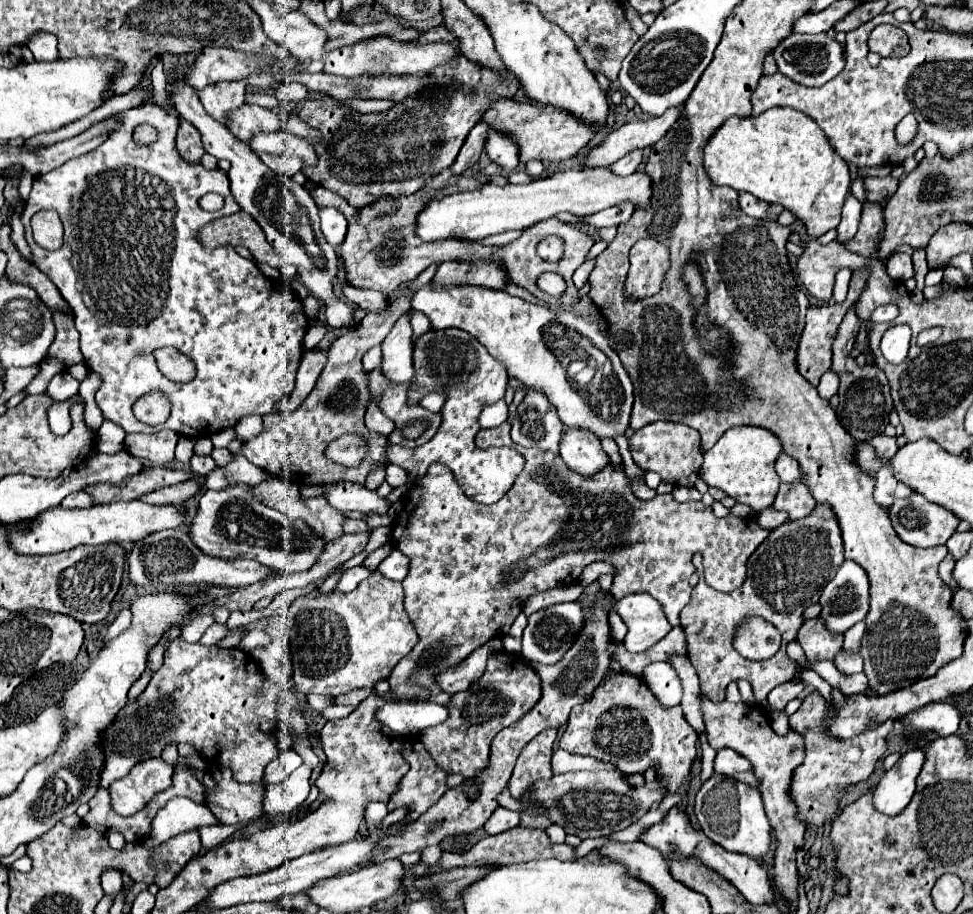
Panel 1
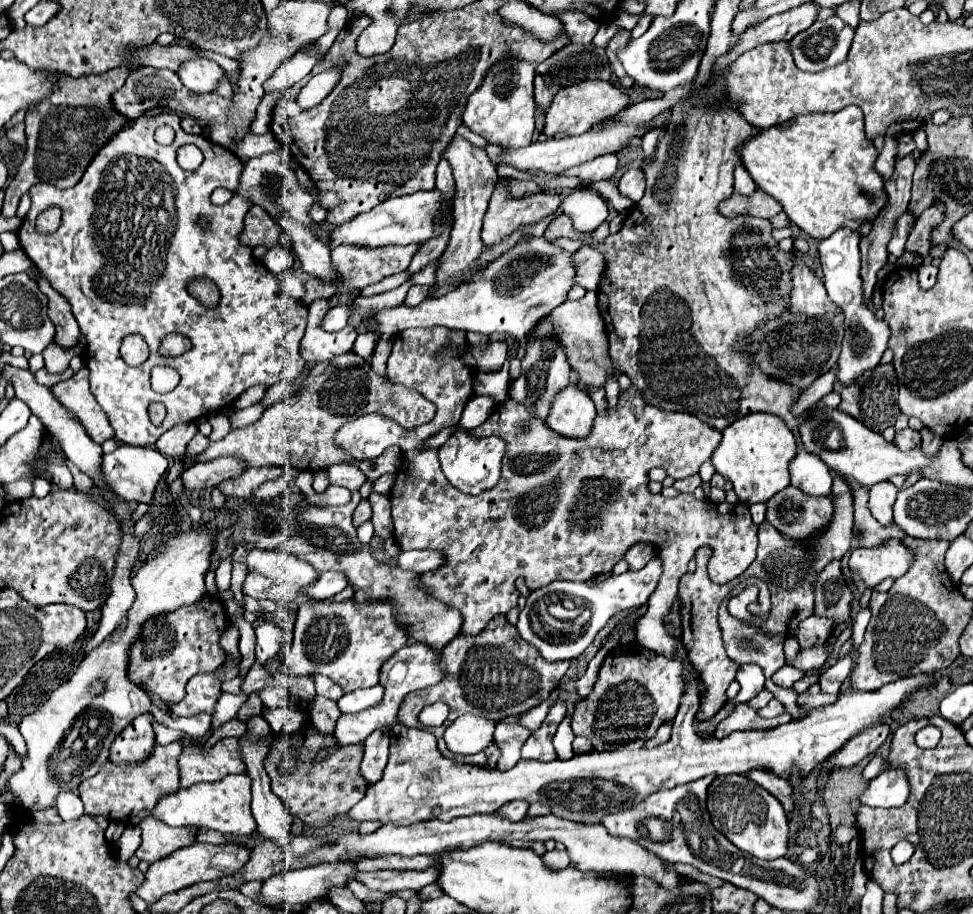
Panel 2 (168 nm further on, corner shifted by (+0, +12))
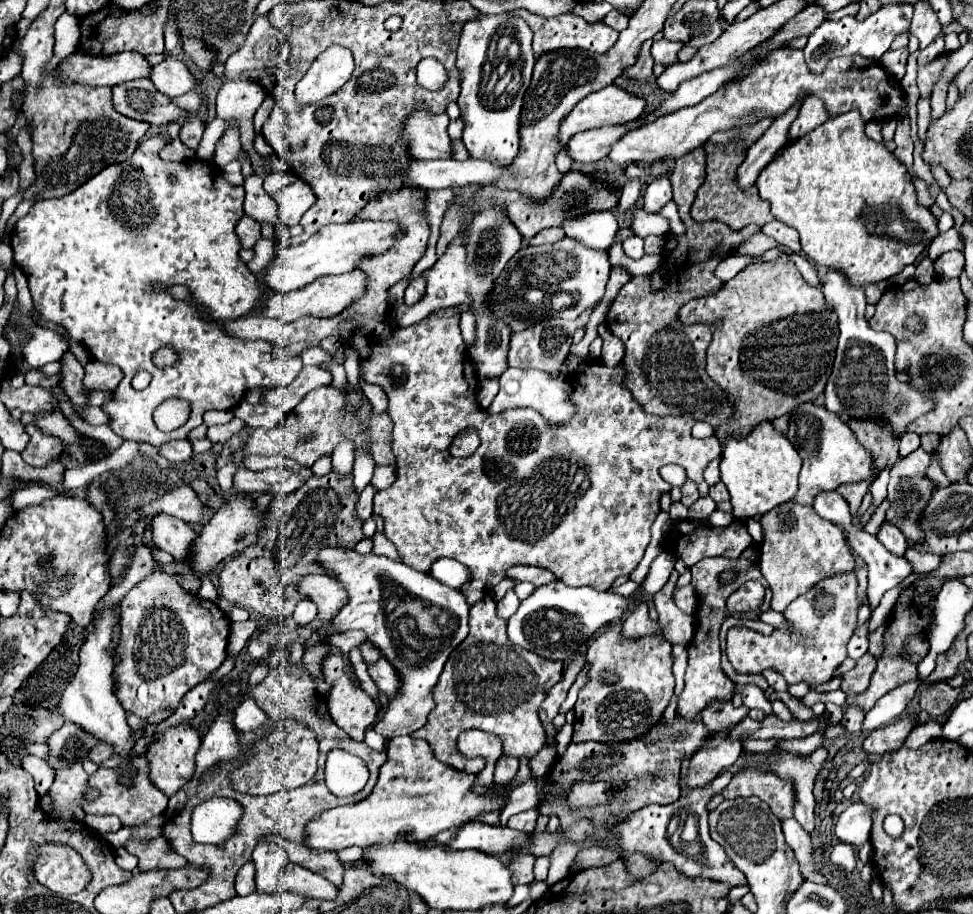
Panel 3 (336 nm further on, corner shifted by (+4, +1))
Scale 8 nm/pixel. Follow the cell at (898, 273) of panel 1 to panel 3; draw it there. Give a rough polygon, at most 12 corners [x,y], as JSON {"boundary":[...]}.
{"boundary":[[856,110],[758,176],[804,254],[858,288],[938,236]]}

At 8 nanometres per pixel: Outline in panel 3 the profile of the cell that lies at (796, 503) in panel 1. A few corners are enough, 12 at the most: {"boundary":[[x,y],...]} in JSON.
{"boundary":[[780,504],[760,520],[772,608],[852,572],[836,524]]}

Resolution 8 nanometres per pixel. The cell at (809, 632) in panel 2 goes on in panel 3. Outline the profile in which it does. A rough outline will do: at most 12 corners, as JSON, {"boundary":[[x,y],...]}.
{"boundary":[[766,610],[760,620],[772,624],[782,626],[784,616],[776,610]]}

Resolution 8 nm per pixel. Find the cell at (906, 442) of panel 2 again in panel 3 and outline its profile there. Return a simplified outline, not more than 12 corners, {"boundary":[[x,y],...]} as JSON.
{"boundary":[[922,448],[890,470],[886,522],[924,542],[920,516],[936,490]]}

